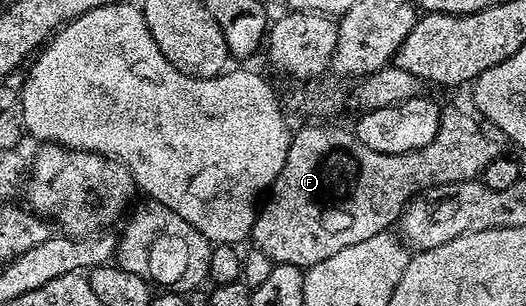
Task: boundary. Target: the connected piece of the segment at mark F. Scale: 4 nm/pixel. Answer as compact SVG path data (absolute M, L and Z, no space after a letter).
M443 107L440 128L436 136L432 138L432 142L428 142L428 146L424 146L420 150L412 150L408 154L376 154L376 150L368 150L368 146L364 146L347 129L346 132L342 128L302 128L299 132L297 129L290 142L288 158L284 158L284 166L280 170L280 174L268 189L269 195L272 194L274 197L266 205L263 203L260 211L255 215L252 233L253 247L260 249L275 264L291 264L305 270L311 268L316 262L324 262L324 258L332 258L332 254L344 250L344 246L356 246L356 242L364 242L376 234L387 231L391 226L397 225L402 218L402 211L419 194L429 193L430 189L441 184L463 184L465 180L478 180L482 171L488 166L488 162L492 162L499 156L500 148L499 145L488 142L488 138L484 138L478 120L473 115L471 116L466 112L461 112L458 108Z

